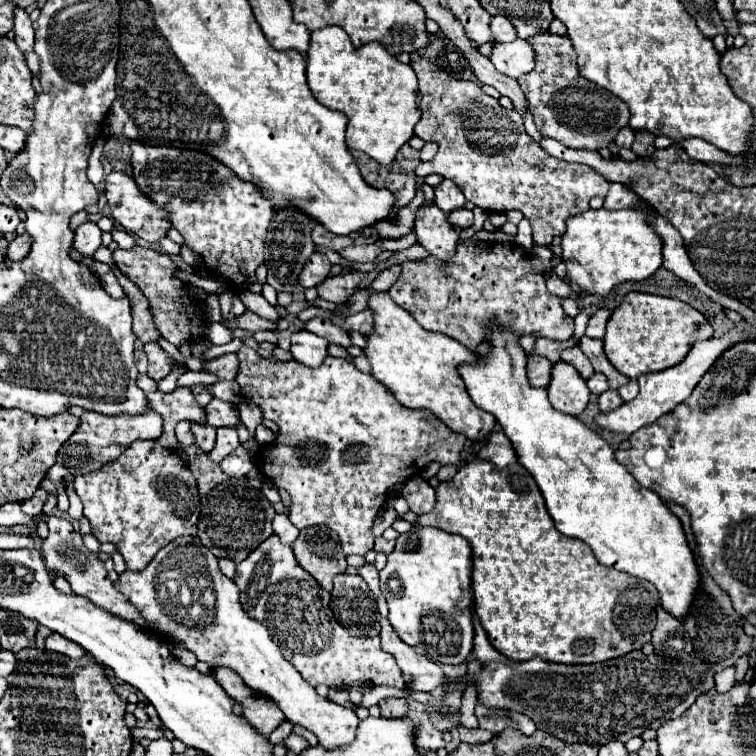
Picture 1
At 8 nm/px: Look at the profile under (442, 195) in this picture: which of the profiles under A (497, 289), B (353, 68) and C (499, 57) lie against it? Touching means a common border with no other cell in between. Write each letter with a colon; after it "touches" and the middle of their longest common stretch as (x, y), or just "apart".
A: apart
B: apart
C: apart

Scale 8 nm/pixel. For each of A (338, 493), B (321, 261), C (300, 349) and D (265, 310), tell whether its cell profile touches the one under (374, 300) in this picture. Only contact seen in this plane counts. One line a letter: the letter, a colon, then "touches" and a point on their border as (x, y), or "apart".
A: touches (417, 409)
B: apart
C: apart
D: apart

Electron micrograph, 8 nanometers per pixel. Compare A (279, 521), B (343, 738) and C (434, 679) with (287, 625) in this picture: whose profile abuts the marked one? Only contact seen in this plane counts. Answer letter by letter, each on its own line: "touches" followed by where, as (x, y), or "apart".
A: touches (280, 540)
B: touches (270, 636)
C: touches (394, 659)

